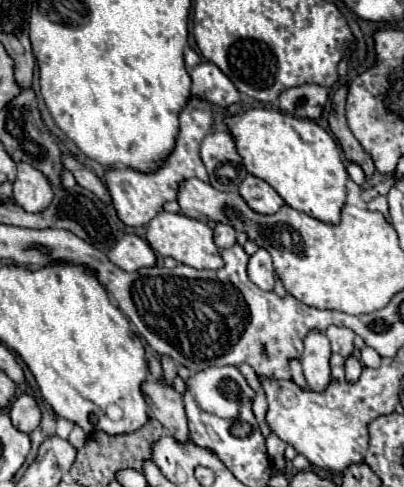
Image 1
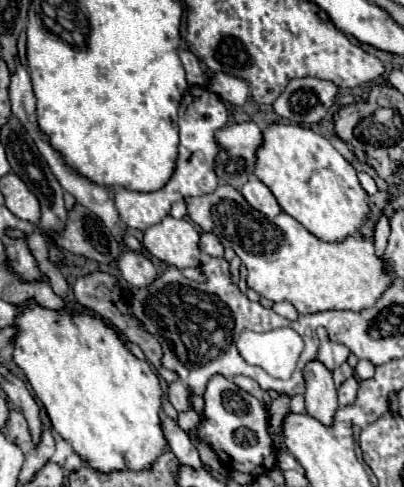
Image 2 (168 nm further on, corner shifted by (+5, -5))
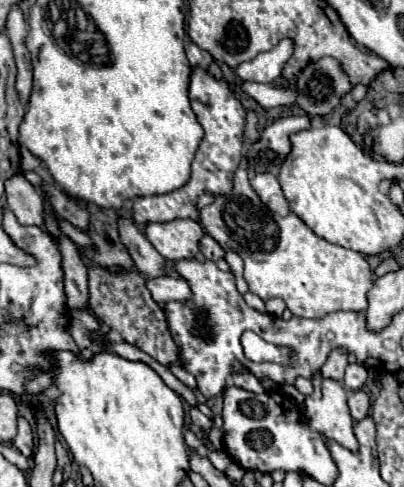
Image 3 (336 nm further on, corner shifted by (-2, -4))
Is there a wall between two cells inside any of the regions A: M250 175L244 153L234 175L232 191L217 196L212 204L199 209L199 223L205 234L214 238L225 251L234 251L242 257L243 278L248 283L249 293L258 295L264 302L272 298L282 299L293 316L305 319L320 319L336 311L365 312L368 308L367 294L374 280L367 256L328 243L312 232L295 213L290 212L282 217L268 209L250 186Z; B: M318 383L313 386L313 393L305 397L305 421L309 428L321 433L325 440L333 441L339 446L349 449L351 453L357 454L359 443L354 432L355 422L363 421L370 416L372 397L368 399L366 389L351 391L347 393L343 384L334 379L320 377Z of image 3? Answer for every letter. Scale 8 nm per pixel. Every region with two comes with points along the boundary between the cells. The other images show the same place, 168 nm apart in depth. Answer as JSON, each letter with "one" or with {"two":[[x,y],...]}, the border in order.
{"A":"one","B":{"two":[[348,393],[346,395],[346,404],[351,417],[355,421]]}}

